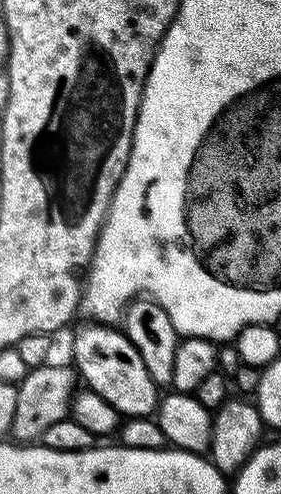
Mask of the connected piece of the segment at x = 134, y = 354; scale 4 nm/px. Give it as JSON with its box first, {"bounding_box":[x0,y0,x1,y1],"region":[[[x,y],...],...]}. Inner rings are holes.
{"bounding_box":[72,321,162,419],"region":[[[86,321],[80,326],[72,341],[72,359],[74,368],[82,378],[89,390],[98,395],[102,395],[102,399],[106,399],[106,403],[110,403],[110,407],[114,407],[120,412],[121,418],[137,419],[151,418],[157,412],[158,406],[162,400],[161,390],[154,383],[154,379],[150,379],[150,371],[146,371],[146,363],[143,362],[141,355],[135,350],[134,345],[130,343],[123,330],[116,328],[108,323]]]}

